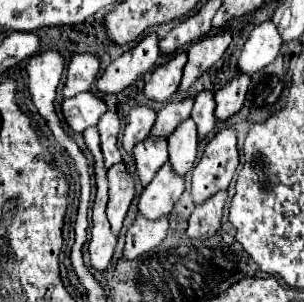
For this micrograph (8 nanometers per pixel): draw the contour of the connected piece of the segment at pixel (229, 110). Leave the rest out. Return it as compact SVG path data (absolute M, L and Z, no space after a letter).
M236 73L226 85L216 91L216 119L224 121L230 115L238 113L244 105L244 97L250 85L250 75Z

